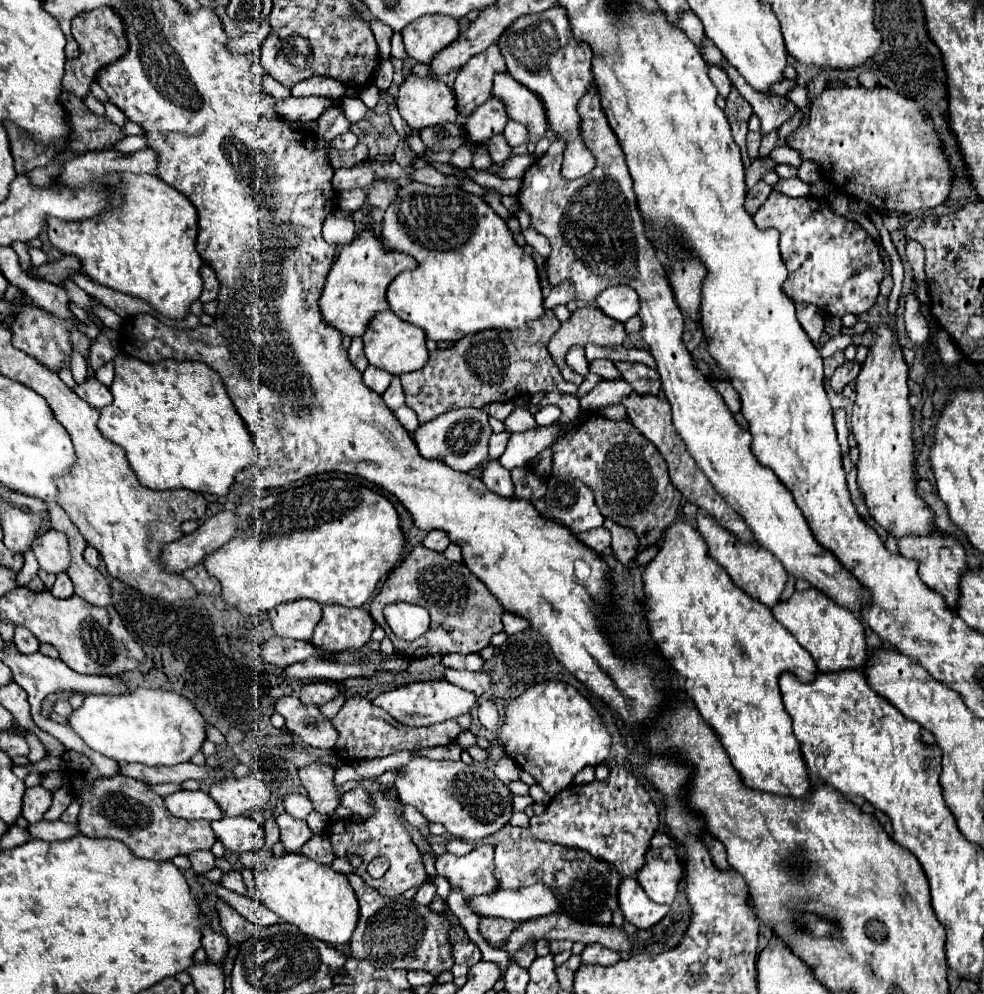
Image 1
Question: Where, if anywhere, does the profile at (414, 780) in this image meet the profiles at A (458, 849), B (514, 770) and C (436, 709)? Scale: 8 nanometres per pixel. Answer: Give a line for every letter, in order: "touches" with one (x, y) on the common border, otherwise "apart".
A: touches (464, 840)
B: touches (497, 777)
C: apart

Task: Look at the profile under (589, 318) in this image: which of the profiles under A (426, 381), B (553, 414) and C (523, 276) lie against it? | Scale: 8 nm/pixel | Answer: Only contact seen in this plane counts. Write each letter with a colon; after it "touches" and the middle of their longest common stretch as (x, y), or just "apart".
A: touches (555, 362)
B: apart
C: apart

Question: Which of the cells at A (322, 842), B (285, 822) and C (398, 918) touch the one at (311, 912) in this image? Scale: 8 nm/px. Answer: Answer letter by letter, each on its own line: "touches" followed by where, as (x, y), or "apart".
A: touches (314, 860)
B: touches (292, 851)
C: touches (357, 903)

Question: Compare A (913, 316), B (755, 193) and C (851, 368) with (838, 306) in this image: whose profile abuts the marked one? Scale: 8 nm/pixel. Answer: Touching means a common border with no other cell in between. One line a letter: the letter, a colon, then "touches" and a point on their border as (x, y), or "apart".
A: apart
B: touches (763, 203)
C: apart

